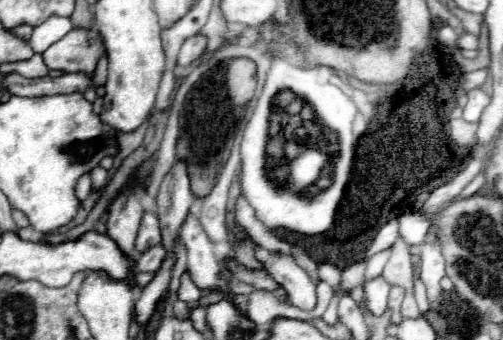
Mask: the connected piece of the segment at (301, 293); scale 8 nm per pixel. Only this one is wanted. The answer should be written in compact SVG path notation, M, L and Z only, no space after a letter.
M254 246L254 256L262 262L262 270L272 276L288 292L290 302L302 310L312 310L316 302L314 282L308 278L308 272L300 268L290 254L270 252L262 246Z

